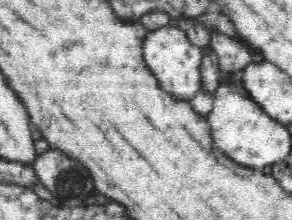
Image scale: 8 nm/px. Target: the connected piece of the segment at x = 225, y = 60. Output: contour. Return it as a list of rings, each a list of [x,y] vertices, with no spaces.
[[[213,28],[208,30],[211,32],[209,46],[217,54],[221,70],[234,73],[251,63],[252,52],[246,50],[239,39],[230,38]]]

